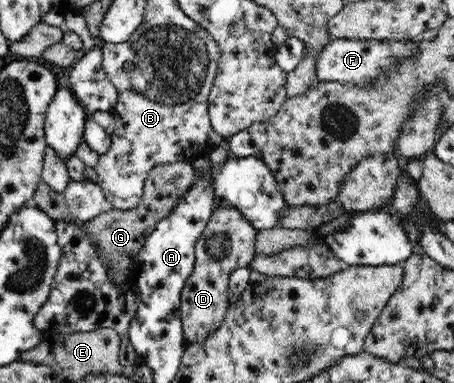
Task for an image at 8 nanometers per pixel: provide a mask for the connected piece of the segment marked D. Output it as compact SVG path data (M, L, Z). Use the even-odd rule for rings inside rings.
M215 207L213 209L212 215L202 235L197 237L194 246L194 267L181 293L179 310L181 313L180 317L185 347L190 347L190 345L194 345L194 343L202 345L202 343L222 325L222 321L224 321L224 317L226 317L227 307L229 306L227 291L229 290L228 283L230 277L232 277L232 273L234 273L236 269L242 269L242 267L248 268L249 263L258 256L255 250L256 236L257 230L246 221L246 218L237 209L233 207L228 209L225 207Z

